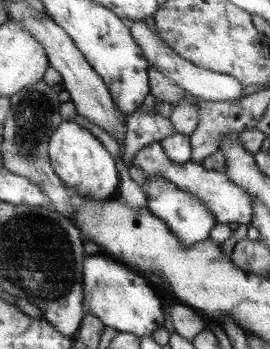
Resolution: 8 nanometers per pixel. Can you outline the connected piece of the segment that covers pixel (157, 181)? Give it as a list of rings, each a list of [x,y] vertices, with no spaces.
[[[146,175],[146,179],[148,181],[147,208],[166,223],[183,247],[192,247],[209,238],[210,230],[216,223],[209,207],[202,205],[199,197],[192,197],[159,175]]]

